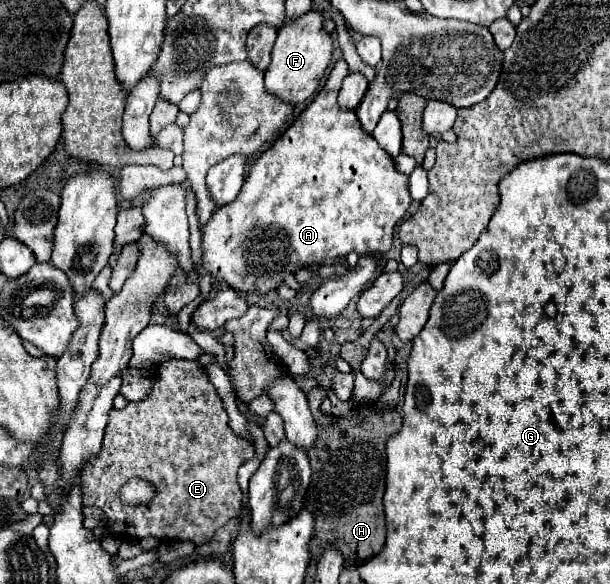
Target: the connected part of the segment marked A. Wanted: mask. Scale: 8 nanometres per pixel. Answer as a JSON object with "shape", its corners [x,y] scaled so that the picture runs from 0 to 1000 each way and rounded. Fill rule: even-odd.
{"shape":[[[557,101],[518,170],[489,197],[456,241],[436,255],[410,286],[393,334],[361,354],[348,378],[331,389],[331,457],[344,464],[367,491],[397,502],[439,502],[466,485],[469,471],[502,454],[531,454],[574,430],[630,437],[643,423],[646,385],[662,372],[672,351],[669,303],[652,296],[643,272],[616,238],[593,224],[587,200],[574,187],[557,187],[551,166],[570,111]]]}

